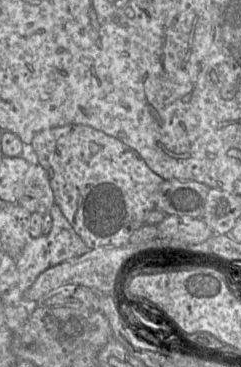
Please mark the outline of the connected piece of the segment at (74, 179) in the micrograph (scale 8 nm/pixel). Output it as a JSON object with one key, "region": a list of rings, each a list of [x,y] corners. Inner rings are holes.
{"region":[[[69,124],[39,132],[30,146],[38,164],[50,175],[55,204],[89,249],[129,243],[133,232],[145,224],[147,214],[156,208],[158,192],[165,180],[117,138],[90,126]]]}

